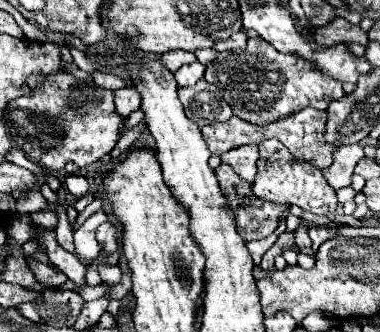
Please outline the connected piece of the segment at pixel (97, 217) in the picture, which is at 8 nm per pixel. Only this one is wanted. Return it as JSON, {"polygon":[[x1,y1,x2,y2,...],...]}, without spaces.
{"polygon":[[99,208,75,230,75,248,77,248,79,256,83,256,83,258,99,256,99,242,95,240,95,232,107,220,109,220,109,214,103,208]]}

